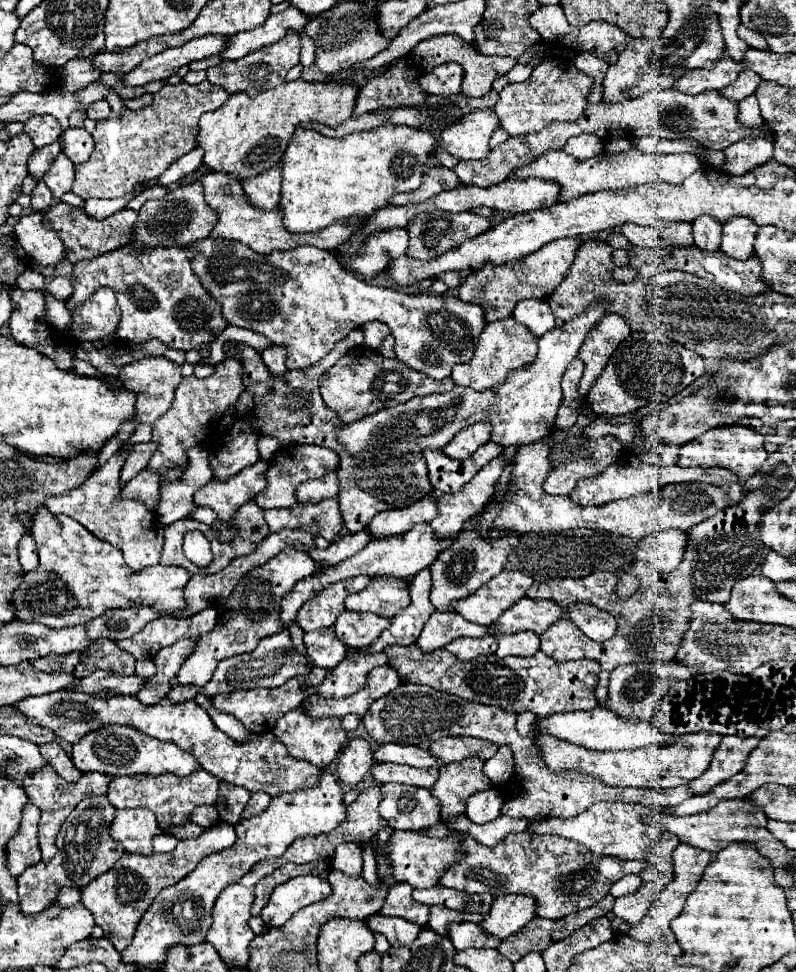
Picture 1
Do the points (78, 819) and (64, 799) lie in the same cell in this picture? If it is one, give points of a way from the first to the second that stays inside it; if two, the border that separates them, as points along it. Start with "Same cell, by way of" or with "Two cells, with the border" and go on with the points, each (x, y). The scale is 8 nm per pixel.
Two cells, with the border (41, 860), (50, 860), (56, 854), (57, 847), (55, 842), (61, 826), (80, 801), (83, 801), (87, 796), (107, 796)

